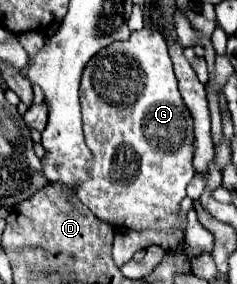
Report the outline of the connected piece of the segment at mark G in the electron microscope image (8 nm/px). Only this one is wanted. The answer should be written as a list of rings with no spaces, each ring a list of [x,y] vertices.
[[[143,28],[133,32],[129,40],[109,44],[89,60],[81,80],[83,132],[93,152],[91,180],[77,188],[77,198],[101,220],[115,222],[119,228],[133,230],[171,230],[179,224],[179,202],[193,178],[193,120],[185,108],[167,42],[159,30]]]

